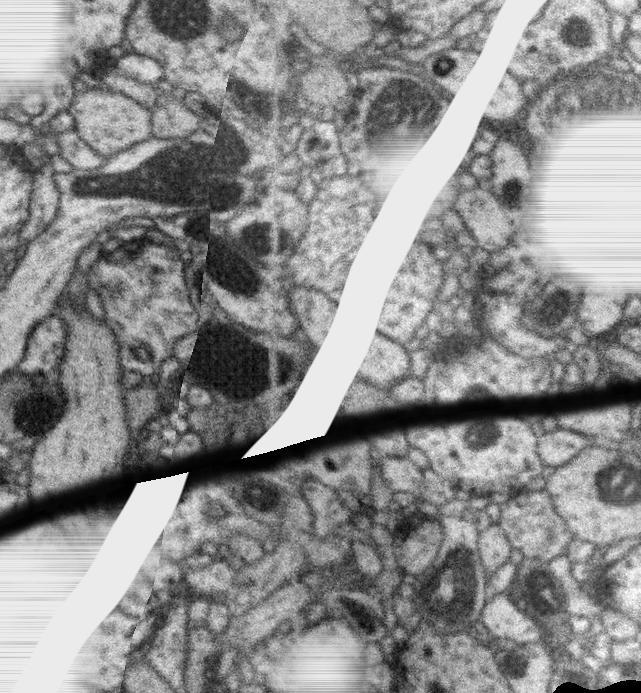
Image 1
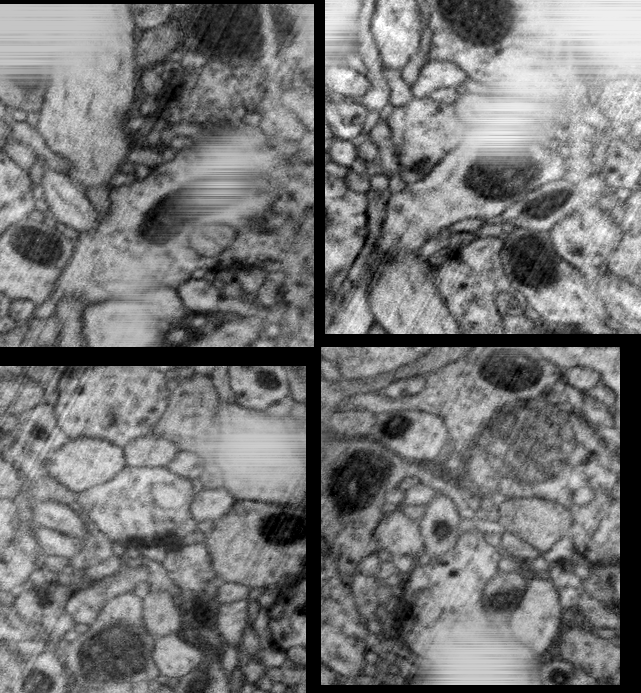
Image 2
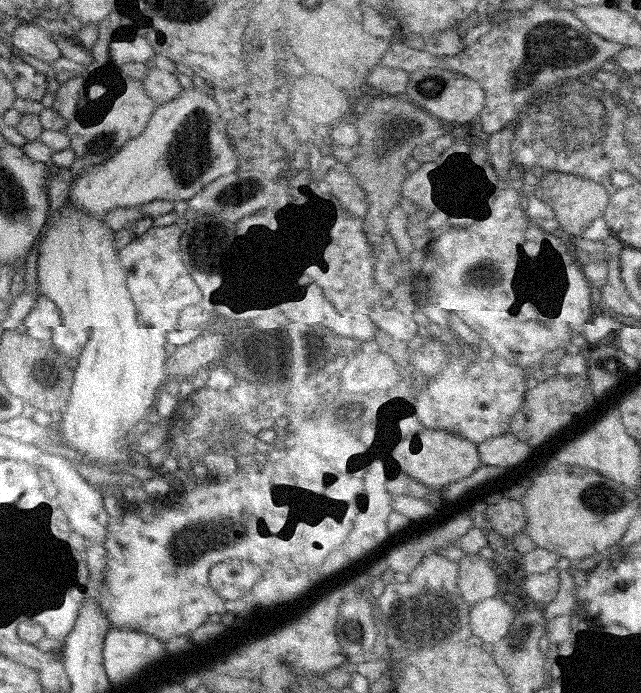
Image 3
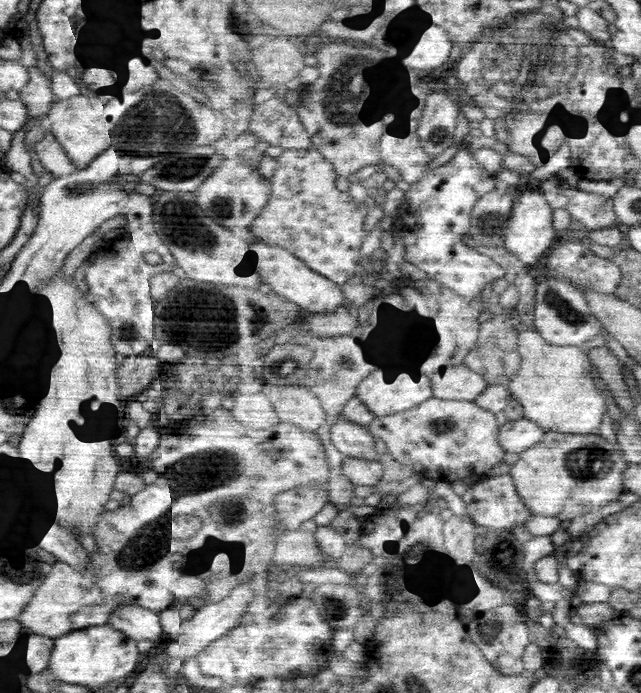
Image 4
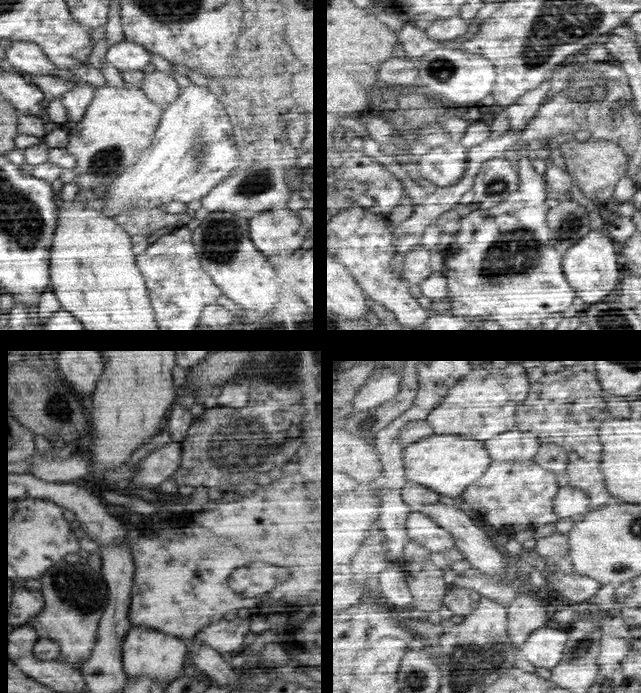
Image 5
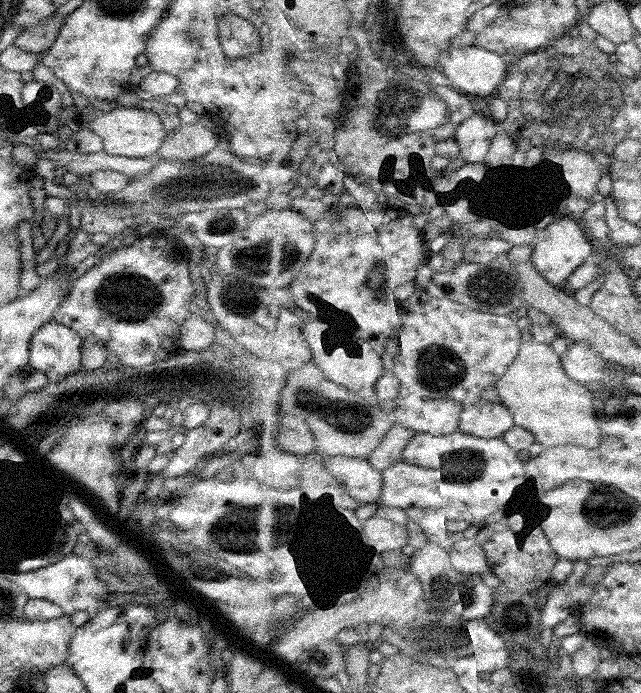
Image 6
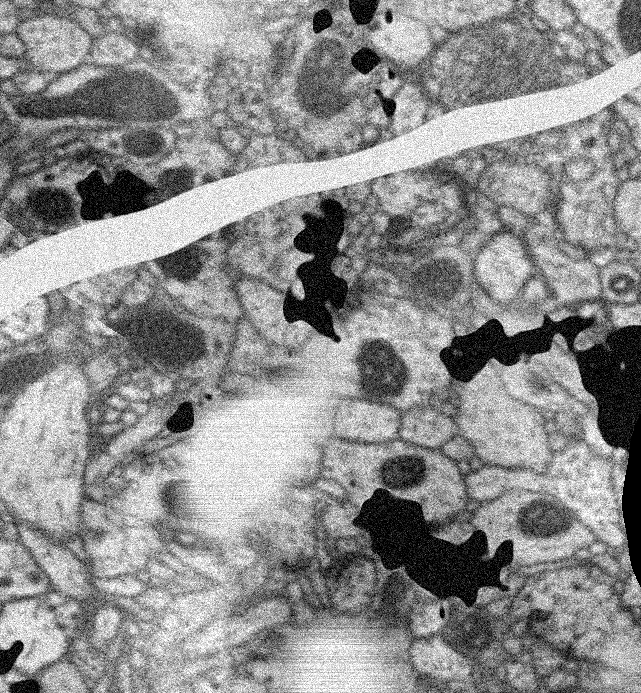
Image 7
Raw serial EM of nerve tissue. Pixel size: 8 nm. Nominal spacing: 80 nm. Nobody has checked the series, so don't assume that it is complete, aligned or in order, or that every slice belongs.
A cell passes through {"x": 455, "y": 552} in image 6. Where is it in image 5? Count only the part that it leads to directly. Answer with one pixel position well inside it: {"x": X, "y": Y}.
{"x": 525, "y": 614}

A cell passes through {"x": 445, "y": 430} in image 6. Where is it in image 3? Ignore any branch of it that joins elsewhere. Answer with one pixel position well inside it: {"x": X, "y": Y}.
{"x": 438, "y": 457}

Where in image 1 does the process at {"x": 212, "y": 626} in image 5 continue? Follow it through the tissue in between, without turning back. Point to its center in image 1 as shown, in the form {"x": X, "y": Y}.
{"x": 204, "y": 582}

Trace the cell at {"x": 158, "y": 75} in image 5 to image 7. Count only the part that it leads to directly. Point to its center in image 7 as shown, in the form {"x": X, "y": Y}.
{"x": 113, "y": 48}

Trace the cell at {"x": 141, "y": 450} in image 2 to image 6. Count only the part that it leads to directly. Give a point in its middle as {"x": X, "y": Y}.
{"x": 489, "y": 420}

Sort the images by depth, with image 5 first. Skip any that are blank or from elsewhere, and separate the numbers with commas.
5, 3, 2, 4, 1, 7, 6

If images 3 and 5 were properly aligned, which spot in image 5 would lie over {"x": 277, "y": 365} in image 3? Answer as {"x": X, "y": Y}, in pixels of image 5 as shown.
{"x": 287, "y": 378}

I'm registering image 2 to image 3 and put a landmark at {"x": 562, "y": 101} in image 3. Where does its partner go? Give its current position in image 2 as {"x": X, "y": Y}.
{"x": 520, "y": 427}

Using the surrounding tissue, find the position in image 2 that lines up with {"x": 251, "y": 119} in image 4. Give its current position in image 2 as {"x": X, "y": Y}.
{"x": 601, "y": 160}

